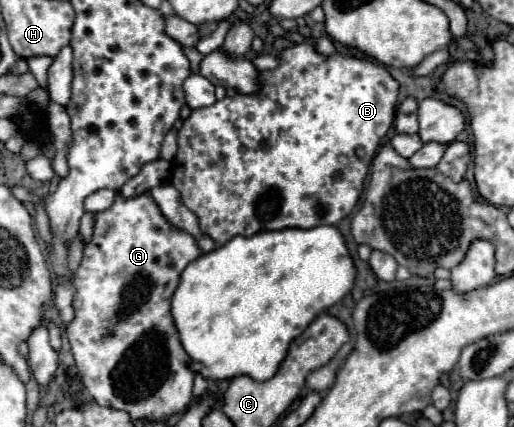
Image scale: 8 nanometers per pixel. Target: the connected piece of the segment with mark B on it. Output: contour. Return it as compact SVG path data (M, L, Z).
M296 43L292 47L282 49L280 61L276 69L262 71L258 75L260 89L254 95L242 95L236 93L234 97L224 97L222 101L216 101L210 107L200 107L194 109L192 115L184 121L182 129L178 131L178 153L172 161L172 185L180 191L184 205L194 211L200 219L202 233L210 235L216 241L216 247L224 245L236 235L242 237L252 237L262 229L286 229L286 227L300 227L300 229L312 229L318 225L336 225L342 221L350 211L356 207L358 197L364 187L364 179L368 175L372 157L382 141L382 137L388 133L392 121L394 121L394 111L398 103L398 81L390 75L390 71L384 65L378 65L368 59L360 59L354 55L322 55L316 51L314 45L310 43Z

